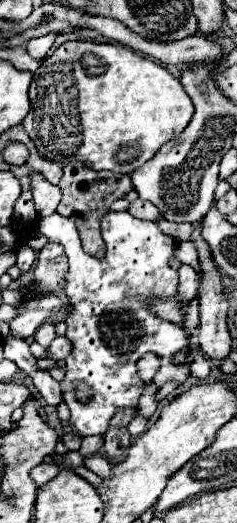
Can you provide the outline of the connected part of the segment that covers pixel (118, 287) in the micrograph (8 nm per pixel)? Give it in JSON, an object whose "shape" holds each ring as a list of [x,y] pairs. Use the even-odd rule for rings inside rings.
{"shape":[[[109,211],[103,217],[101,231],[107,245],[103,259],[95,259],[81,249],[75,223],[59,213],[41,217],[39,231],[49,241],[61,243],[69,257],[65,297],[71,313],[67,315],[65,323],[73,351],[65,359],[67,371],[63,379],[63,391],[67,391],[67,405],[71,409],[69,423],[81,433],[81,437],[105,435],[115,409],[137,407],[139,397],[147,387],[147,383],[137,377],[135,363],[139,357],[151,351],[165,359],[151,381],[155,387],[163,387],[171,381],[183,383],[191,373],[189,361],[179,365],[173,361],[177,353],[189,351],[189,337],[183,327],[157,319],[143,307],[143,301],[149,295],[177,295],[177,271],[169,265],[173,259],[175,239],[165,235],[157,223],[135,219],[129,211]],[[79,381],[85,381],[93,391],[87,403],[75,403],[73,389]]]}

